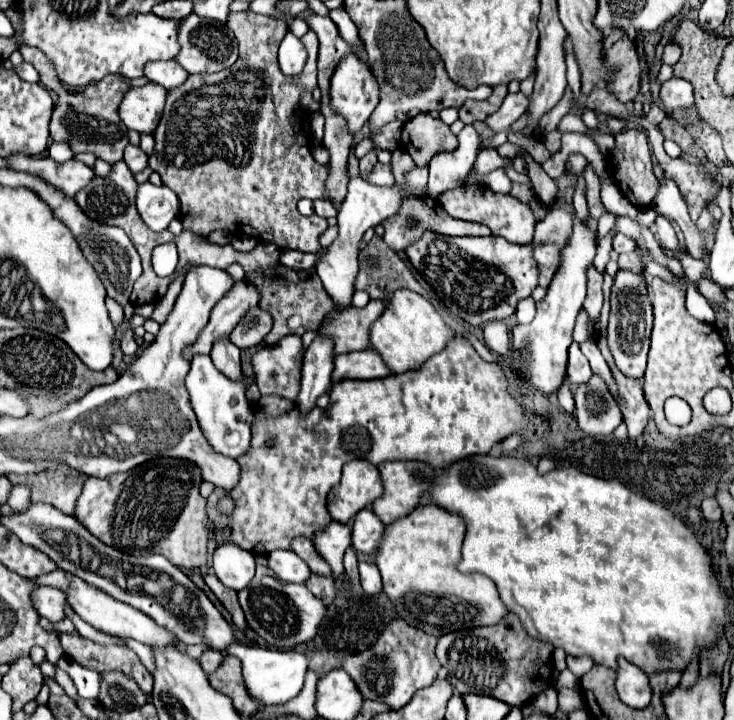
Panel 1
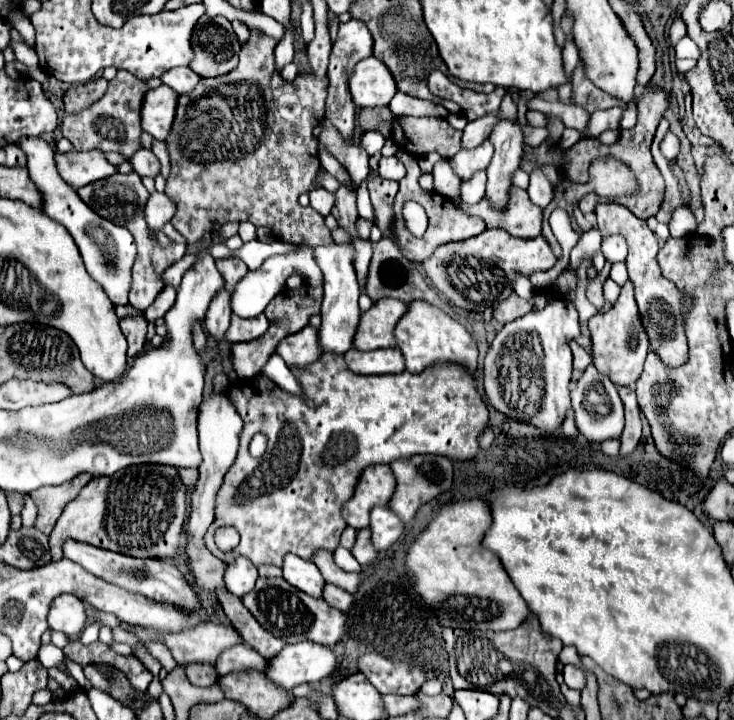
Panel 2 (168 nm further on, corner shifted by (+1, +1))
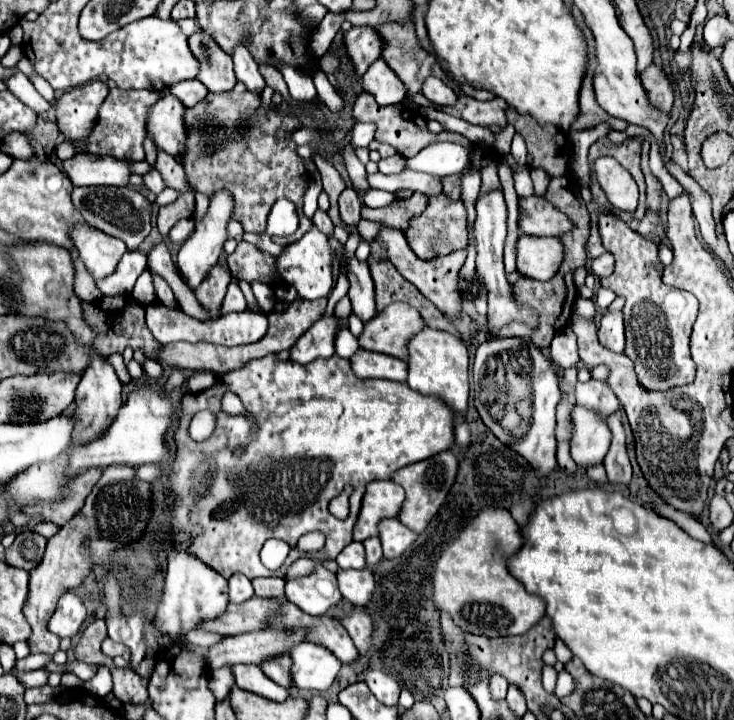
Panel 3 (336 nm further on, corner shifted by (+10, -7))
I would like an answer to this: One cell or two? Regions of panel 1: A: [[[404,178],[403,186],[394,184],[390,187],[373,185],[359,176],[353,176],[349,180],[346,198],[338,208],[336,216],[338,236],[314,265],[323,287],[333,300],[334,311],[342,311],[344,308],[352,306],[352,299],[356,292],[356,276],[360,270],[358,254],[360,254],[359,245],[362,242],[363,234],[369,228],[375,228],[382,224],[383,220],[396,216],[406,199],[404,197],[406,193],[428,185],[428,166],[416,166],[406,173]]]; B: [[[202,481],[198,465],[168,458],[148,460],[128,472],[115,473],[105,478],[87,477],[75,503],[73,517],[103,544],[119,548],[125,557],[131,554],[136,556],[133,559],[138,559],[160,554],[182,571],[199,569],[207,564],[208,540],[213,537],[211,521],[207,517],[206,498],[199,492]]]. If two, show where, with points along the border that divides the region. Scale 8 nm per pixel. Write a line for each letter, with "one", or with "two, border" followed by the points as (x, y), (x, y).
A: one
B: one

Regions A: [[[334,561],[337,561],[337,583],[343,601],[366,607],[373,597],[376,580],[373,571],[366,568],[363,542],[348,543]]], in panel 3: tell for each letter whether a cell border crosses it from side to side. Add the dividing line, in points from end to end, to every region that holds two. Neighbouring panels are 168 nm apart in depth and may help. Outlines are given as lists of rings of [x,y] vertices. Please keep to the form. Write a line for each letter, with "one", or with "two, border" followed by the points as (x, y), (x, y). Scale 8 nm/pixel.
A: two, border (338, 568), (352, 568), (365, 568)

